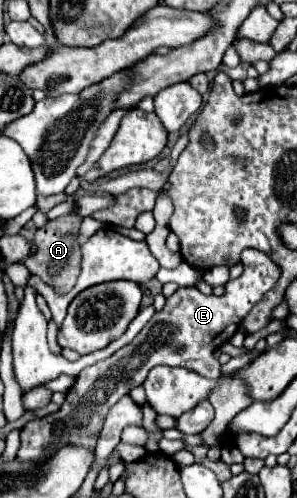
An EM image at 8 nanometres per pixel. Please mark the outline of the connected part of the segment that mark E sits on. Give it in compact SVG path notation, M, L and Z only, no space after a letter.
M259 249L243 251L243 267L245 269L241 277L229 279L225 283L225 293L221 297L203 295L197 287L179 287L167 299L165 307L151 317L151 321L139 331L139 335L129 345L121 347L111 357L97 361L91 367L85 367L77 375L75 389L69 389L67 401L57 413L51 413L43 419L33 419L23 427L21 449L17 453L17 459L47 461L59 451L59 447L65 445L85 447L93 451L99 439L97 433L103 427L107 411L133 387L143 383L147 373L155 365L187 367L191 371L199 371L209 379L217 379L221 375L219 361L211 353L233 337L245 315L253 309L253 305L263 299L269 289L275 287L281 277L281 267Z

